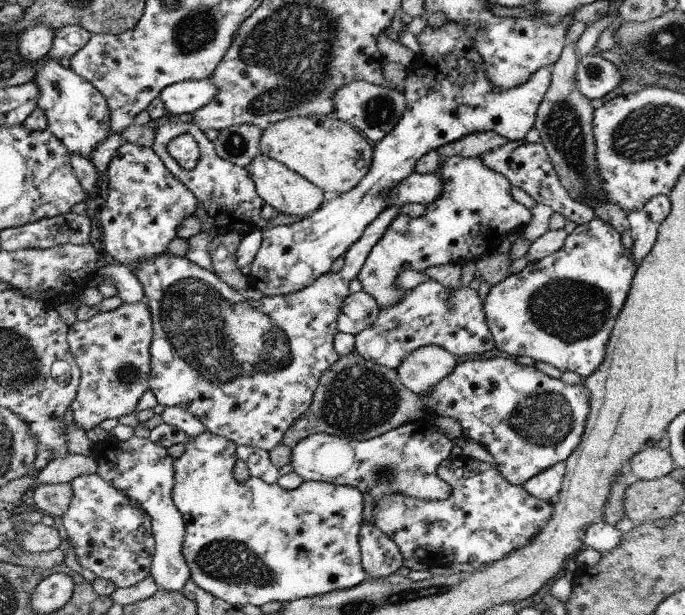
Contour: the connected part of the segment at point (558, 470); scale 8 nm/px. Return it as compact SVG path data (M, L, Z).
M557 462L547 468L541 470L539 474L532 476L522 484L523 490L539 500L549 501L561 488L561 481L563 480L565 462Z

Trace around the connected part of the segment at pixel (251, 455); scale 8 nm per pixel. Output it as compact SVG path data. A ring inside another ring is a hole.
M236 445L235 454L236 458L247 466L249 476L257 477L267 484L275 483L280 477L277 473L278 469L269 460L268 451L249 445Z

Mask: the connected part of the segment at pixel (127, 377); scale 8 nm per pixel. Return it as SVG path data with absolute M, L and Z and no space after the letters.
M143 301L121 303L108 312L98 312L85 322L68 326L66 341L80 370L75 398L70 404L72 421L79 430L95 428L106 418L134 414L137 402L149 388L150 342L153 333L151 314Z

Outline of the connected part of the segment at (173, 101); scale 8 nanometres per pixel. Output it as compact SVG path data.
M209 77L199 80L186 80L170 84L159 92L167 115L191 114L207 102L211 102L217 94L217 88Z

